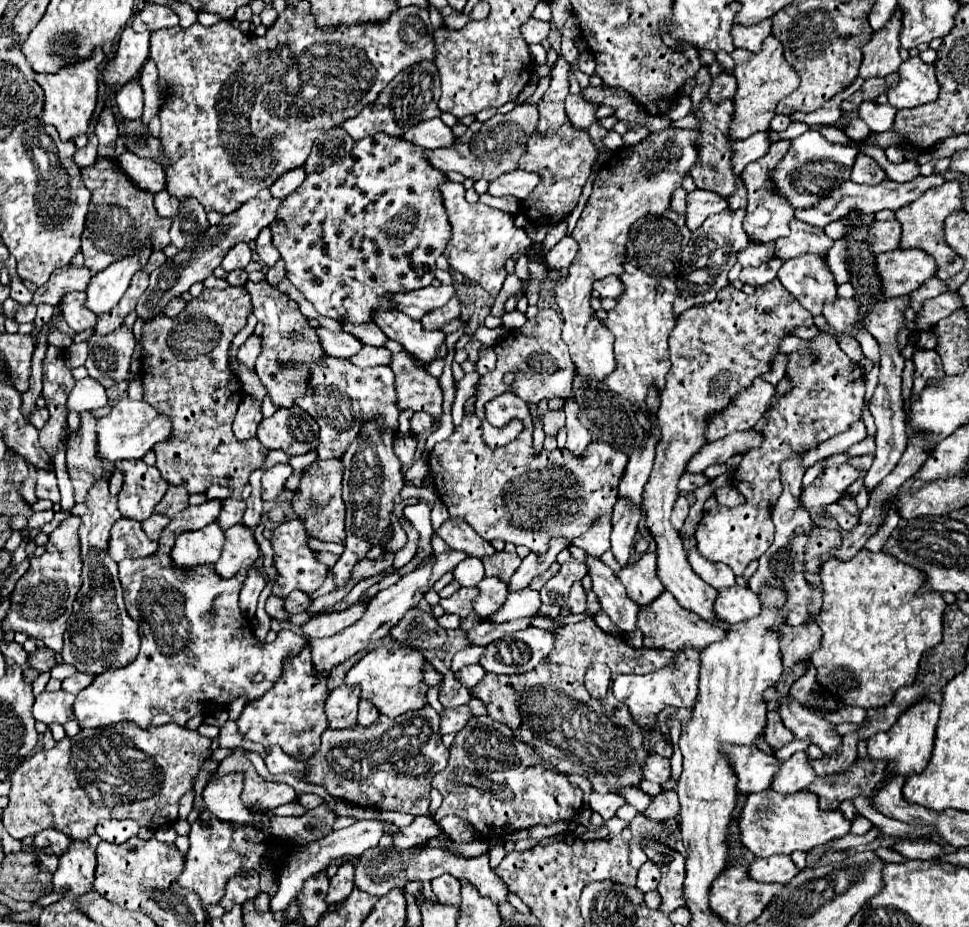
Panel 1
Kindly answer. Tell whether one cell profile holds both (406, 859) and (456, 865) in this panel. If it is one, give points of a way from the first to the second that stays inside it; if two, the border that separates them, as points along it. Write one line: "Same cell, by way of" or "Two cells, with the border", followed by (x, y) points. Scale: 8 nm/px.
Same cell, by way of (431, 856)

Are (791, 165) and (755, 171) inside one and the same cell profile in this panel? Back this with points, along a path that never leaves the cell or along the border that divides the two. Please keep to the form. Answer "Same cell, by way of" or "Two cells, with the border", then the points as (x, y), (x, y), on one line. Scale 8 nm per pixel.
Two cells, with the border (790, 141), (790, 149), (782, 158), (782, 161), (778, 162), (776, 167), (770, 172), (769, 177), (773, 191), (781, 194), (791, 206)

